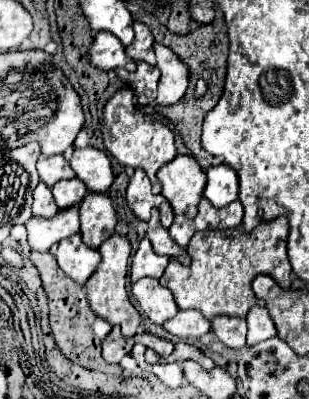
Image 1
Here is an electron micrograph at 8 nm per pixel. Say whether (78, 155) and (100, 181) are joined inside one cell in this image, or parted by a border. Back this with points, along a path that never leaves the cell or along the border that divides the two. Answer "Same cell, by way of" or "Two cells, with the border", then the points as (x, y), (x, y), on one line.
Same cell, by way of (94, 165)

